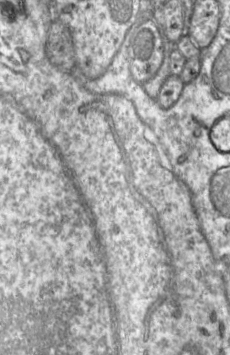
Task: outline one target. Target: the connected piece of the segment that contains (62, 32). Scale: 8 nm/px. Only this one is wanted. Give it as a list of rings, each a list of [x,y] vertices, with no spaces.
[[[58,19],[49,27],[46,39],[46,53],[50,62],[64,71],[76,67],[73,39],[69,28]]]

